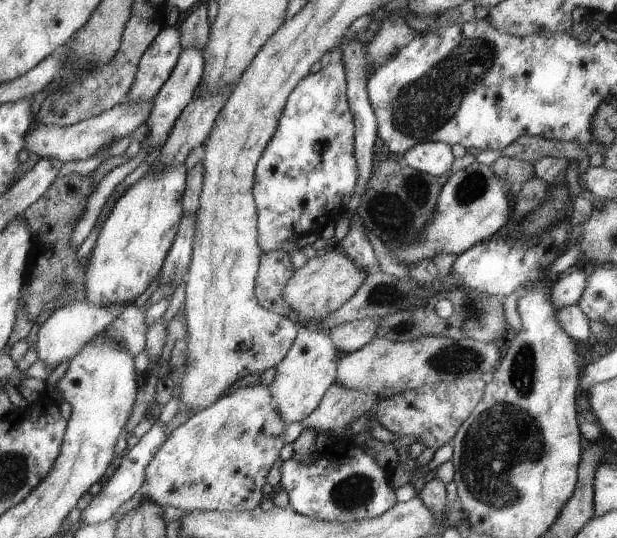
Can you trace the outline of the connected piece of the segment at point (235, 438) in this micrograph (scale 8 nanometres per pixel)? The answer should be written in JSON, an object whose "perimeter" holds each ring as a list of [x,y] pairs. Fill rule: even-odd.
{"perimeter":[[[251,384],[235,394],[221,396],[207,409],[198,411],[185,424],[171,432],[166,444],[156,453],[147,468],[141,491],[160,506],[175,507],[183,513],[194,511],[253,511],[261,502],[261,486],[271,466],[279,460],[285,435],[285,420],[280,416],[269,386]]]}

